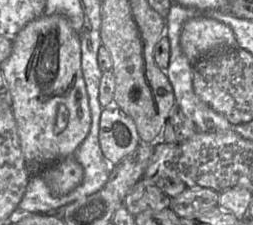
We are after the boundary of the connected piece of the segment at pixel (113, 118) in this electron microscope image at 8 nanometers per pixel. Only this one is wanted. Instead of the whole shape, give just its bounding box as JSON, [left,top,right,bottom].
[99,106,141,165]

